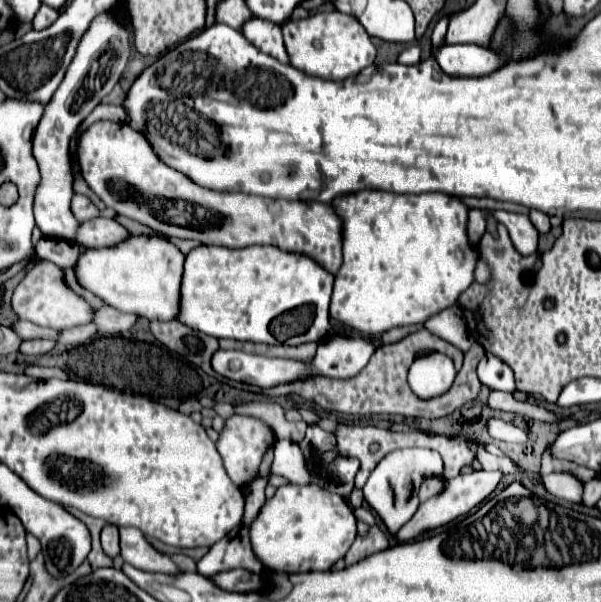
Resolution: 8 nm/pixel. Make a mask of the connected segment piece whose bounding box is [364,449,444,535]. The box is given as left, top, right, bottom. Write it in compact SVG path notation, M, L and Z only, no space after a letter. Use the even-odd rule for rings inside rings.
M432 449L392 451L370 473L364 485L364 499L370 503L372 509L376 509L376 513L386 523L388 531L394 535L417 511L420 504L418 492L422 482L430 475L442 473L442 469L444 469L442 457Z

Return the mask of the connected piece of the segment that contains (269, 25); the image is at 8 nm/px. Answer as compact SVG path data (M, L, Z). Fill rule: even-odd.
M254 17L248 23L244 23L242 33L262 53L278 59L280 63L290 63L286 49L284 49L284 43L282 43L282 31L276 23Z

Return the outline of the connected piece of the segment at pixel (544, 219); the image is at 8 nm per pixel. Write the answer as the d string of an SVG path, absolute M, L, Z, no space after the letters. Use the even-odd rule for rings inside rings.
M530 211L530 221L532 225L538 229L538 233L548 233L550 231L550 217L546 213L540 211Z

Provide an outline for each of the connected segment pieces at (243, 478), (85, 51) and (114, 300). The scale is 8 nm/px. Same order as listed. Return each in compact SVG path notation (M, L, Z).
M232 415L230 419L226 419L226 427L220 433L220 439L216 443L218 453L222 455L224 467L230 475L230 479L238 485L244 487L246 481L254 479L258 475L258 465L262 461L262 455L266 453L266 449L274 445L274 435L272 429L268 425L264 425L260 419L254 417L244 417L244 415Z
M104 11L92 21L88 31L84 33L78 51L66 71L64 81L60 83L54 97L46 105L46 111L34 133L34 159L38 161L42 173L42 181L36 189L34 199L34 217L44 237L64 241L74 241L76 237L76 227L80 227L80 223L70 211L70 199L74 195L70 175L70 153L68 153L70 137L76 131L76 127L90 115L90 111L104 99L104 95L108 95L112 87L120 81L130 51L132 51L130 31L124 29L122 23L110 11Z
M130 235L126 241L106 247L88 249L76 263L76 277L82 287L104 299L110 307L156 321L174 321L180 305L184 255L162 237Z

